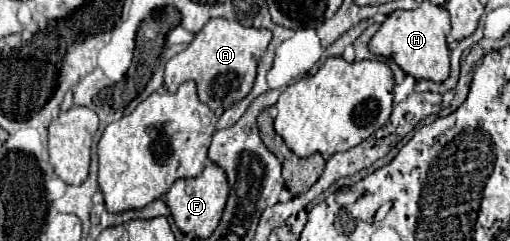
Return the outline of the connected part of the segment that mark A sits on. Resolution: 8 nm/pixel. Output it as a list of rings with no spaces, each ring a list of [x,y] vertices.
[[[211,19],[191,41],[187,49],[171,57],[165,65],[165,89],[169,93],[175,93],[177,87],[185,81],[195,81],[197,83],[197,95],[199,101],[211,107],[213,111],[219,107],[229,107],[231,93],[239,89],[243,83],[245,75],[255,77],[257,63],[265,55],[265,49],[271,41],[271,31],[267,29],[251,29],[243,27],[237,21],[227,21],[227,19]]]

